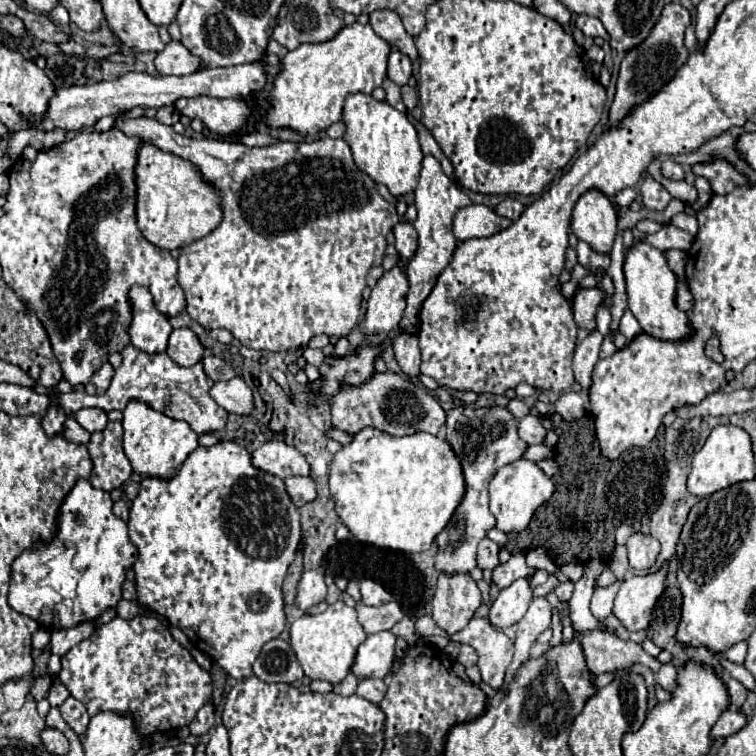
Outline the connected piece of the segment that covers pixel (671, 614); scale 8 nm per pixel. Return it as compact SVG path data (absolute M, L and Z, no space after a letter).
M666 586L664 594L658 598L656 606L654 606L654 614L652 614L652 622L648 628L648 636L650 640L662 648L668 650L672 654L672 664L676 668L682 668L682 664L694 660L696 664L706 664L708 668L712 668L716 672L718 678L722 678L722 666L716 660L714 654L706 654L706 652L688 652L686 646L674 642L674 634L680 622L680 608L682 608L682 596L680 590L676 586Z

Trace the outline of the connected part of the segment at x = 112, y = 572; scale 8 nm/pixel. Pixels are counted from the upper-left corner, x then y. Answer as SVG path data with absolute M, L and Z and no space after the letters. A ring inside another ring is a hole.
M88 480L76 482L60 504L52 542L38 540L12 562L10 608L30 616L50 632L94 622L108 608L116 608L122 598L126 570L136 564L138 552L128 538L126 522L114 516L112 504L106 490L92 488ZM79 552L84 552L84 560Z

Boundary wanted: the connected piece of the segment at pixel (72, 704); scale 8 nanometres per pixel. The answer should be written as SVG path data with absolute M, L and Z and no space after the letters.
M68 696L66 702L60 706L60 712L62 712L62 718L66 720L66 724L78 736L86 734L86 728L88 728L88 722L90 722L90 714L86 712L86 706L80 700L74 700L72 696Z

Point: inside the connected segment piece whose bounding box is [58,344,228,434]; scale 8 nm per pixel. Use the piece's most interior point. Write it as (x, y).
(182, 393)

